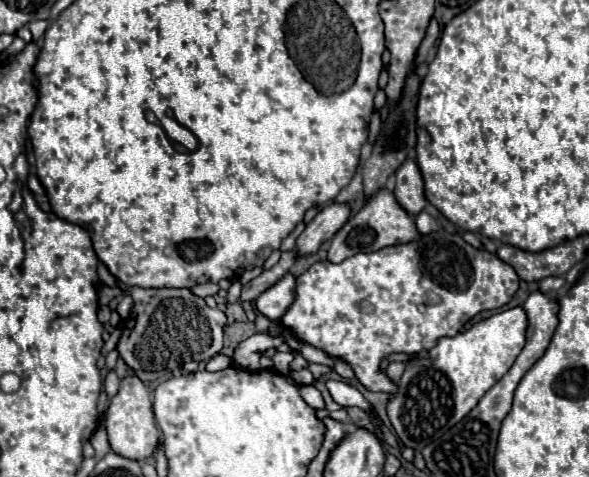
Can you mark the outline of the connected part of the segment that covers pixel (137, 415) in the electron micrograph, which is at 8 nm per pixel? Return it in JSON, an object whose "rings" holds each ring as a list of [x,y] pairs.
{"rings":[[[123,377],[119,391],[111,397],[109,409],[105,411],[105,425],[109,433],[109,445],[115,453],[125,455],[127,459],[137,459],[143,461],[149,455],[153,455],[159,431],[155,427],[155,417],[153,417],[153,407],[151,407],[151,393],[143,385],[139,377]]]}

